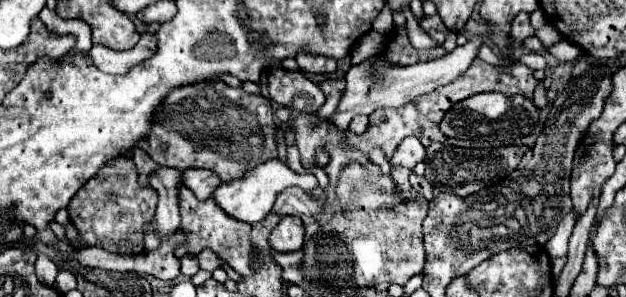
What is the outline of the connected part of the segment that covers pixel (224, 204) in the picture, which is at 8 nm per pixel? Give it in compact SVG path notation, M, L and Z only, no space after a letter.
M267 160L265 164L261 164L255 170L247 172L243 178L219 186L219 190L215 190L213 196L215 196L217 206L227 216L231 216L235 220L241 220L241 222L247 222L247 224L255 224L255 222L261 222L271 212L273 202L275 202L275 196L281 190L289 188L289 186L299 186L305 192L311 192L311 190L317 188L317 178L313 174L305 174L305 176L303 174L297 174L287 164L283 164L281 160Z

